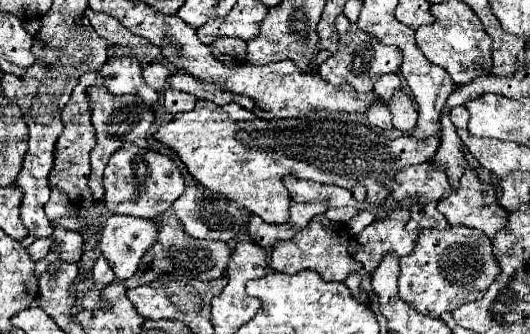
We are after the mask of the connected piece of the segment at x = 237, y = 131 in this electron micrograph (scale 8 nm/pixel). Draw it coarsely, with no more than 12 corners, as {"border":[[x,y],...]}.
{"border":[[198,100],[160,126],[204,188],[270,224],[288,220],[286,174],[366,186],[440,146],[338,120],[266,122]]}

